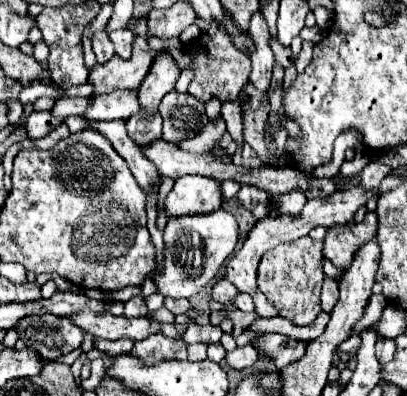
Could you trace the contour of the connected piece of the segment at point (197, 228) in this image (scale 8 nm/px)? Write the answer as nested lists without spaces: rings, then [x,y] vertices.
[[[219,208],[203,216],[171,218],[165,226],[163,270],[153,276],[155,288],[161,296],[191,298],[199,294],[223,268],[237,244],[237,220],[231,212]]]

